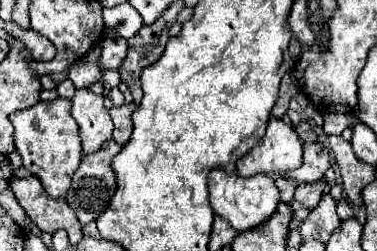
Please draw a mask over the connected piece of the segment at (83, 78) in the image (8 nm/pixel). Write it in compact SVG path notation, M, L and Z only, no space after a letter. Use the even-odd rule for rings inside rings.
M79 61L69 67L69 79L75 87L91 87L95 81L101 81L101 69L91 61Z

